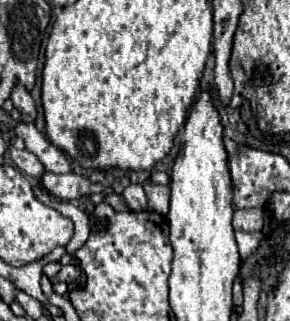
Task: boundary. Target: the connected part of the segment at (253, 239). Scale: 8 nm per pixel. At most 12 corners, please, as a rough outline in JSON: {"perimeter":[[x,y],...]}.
{"perimeter":[[235,232],[241,260],[247,260],[265,236],[261,232]]}

